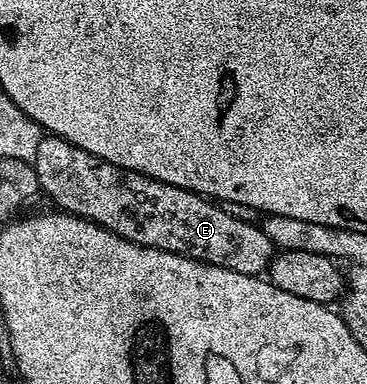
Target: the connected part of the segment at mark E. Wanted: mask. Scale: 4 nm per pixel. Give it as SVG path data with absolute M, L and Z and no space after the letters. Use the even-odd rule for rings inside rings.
M42 136L39 148L31 163L37 173L37 185L53 197L58 211L74 214L76 218L85 218L88 222L98 222L119 236L131 240L140 246L150 246L160 250L170 250L182 254L196 262L209 262L219 268L231 268L231 272L264 275L273 261L275 247L273 241L265 235L264 229L241 219L233 219L216 201L197 194L194 190L184 190L143 174L134 174L132 170L121 170L115 164L104 162L91 152L83 152L75 144L62 138Z

